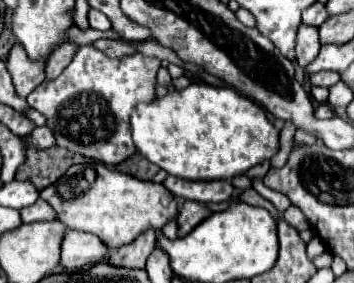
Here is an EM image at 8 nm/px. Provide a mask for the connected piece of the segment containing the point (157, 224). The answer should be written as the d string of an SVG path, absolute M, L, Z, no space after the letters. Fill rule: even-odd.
M99 162L71 166L59 182L41 190L39 196L55 208L61 224L99 236L109 250L129 244L147 228L159 230L169 218L177 216L177 202L163 184L137 180Z

